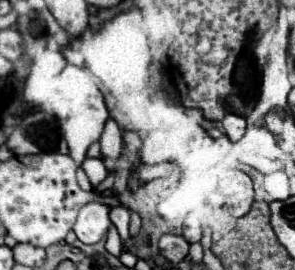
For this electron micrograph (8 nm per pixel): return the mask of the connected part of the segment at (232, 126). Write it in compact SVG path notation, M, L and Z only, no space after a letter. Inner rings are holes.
M228 113L222 119L222 129L224 129L224 135L230 141L238 141L244 135L244 131L246 131L246 119L244 117L238 117L234 113Z

